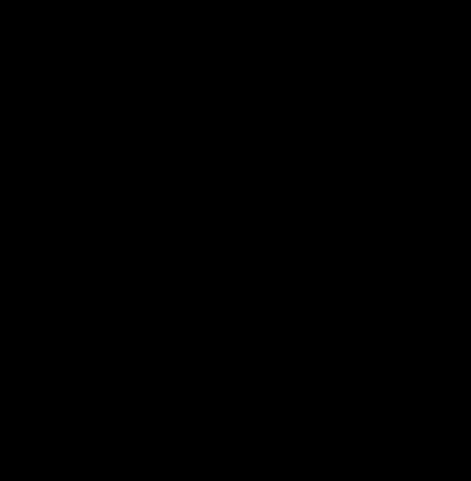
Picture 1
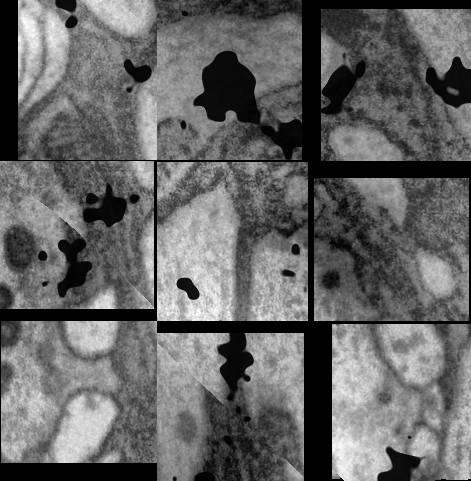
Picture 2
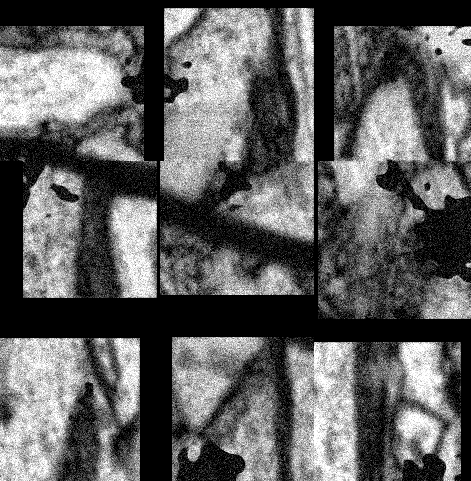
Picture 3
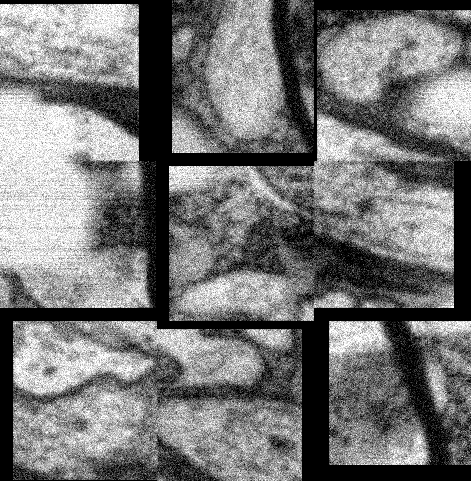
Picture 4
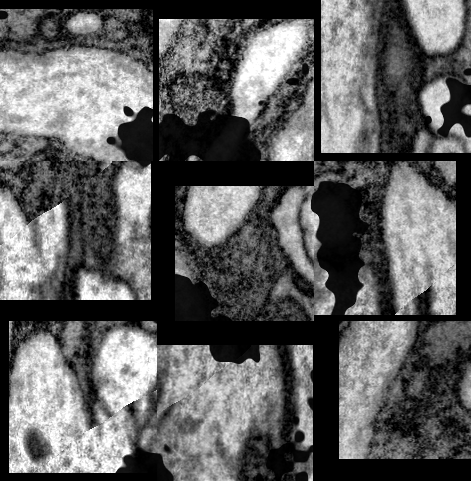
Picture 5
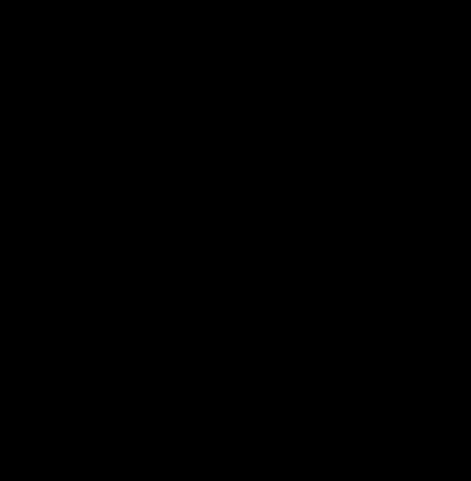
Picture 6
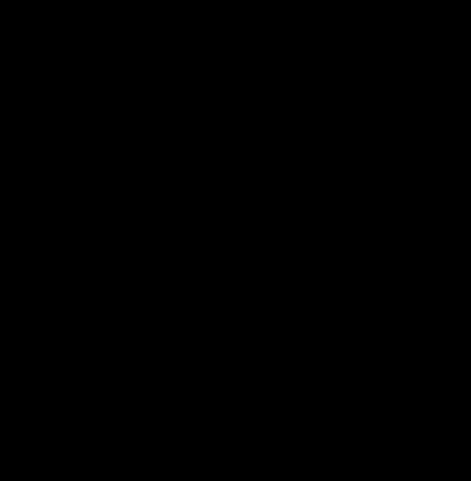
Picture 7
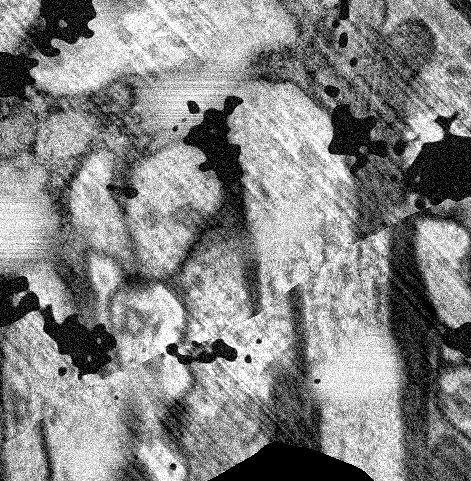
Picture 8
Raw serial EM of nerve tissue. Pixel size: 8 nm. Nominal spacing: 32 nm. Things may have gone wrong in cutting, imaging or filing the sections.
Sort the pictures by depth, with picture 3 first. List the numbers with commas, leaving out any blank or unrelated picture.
3, 8, 4, 5, 2

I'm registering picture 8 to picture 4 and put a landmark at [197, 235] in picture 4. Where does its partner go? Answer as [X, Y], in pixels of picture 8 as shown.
[41, 141]

